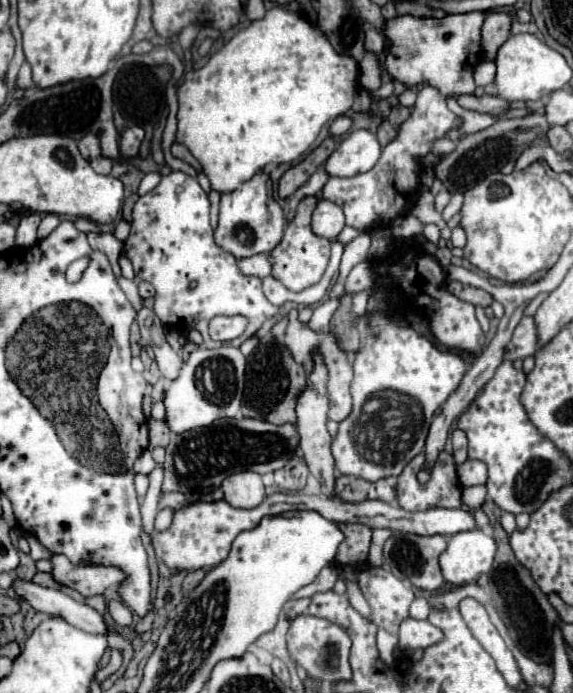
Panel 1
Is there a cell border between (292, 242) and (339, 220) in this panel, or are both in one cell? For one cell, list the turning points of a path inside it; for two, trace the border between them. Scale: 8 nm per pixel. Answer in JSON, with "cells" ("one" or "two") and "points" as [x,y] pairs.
{"cells":"two","points":[[318,198],[317,206],[315,207],[315,210],[312,214],[311,227],[313,233],[316,233],[319,237],[330,239],[331,241]]}

